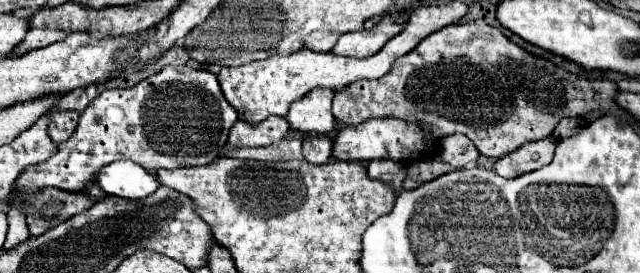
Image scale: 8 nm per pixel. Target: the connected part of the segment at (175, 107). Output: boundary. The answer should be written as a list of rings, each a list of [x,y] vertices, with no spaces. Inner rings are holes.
[[[164,67],[160,73],[140,81],[130,89],[108,89],[102,95],[98,95],[94,101],[90,101],[86,111],[80,115],[80,123],[74,135],[66,143],[60,143],[60,149],[54,157],[50,157],[40,165],[28,167],[18,177],[16,189],[20,193],[24,193],[26,189],[38,191],[42,187],[78,191],[84,189],[84,185],[90,179],[96,179],[98,171],[104,165],[120,159],[130,159],[142,165],[150,173],[158,169],[208,165],[214,161],[214,149],[216,149],[216,157],[220,157],[220,151],[228,139],[228,131],[236,121],[238,121],[238,113],[226,101],[218,77],[212,71],[192,69],[192,67]]]

